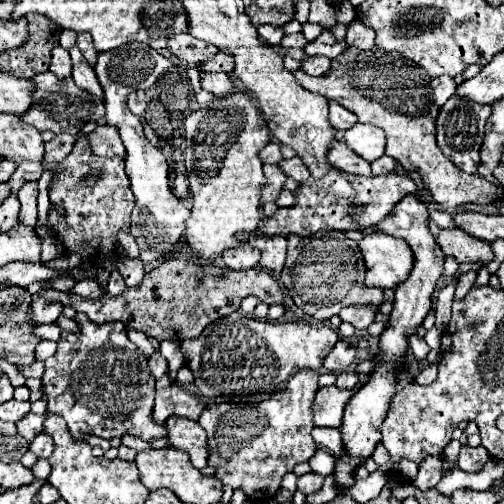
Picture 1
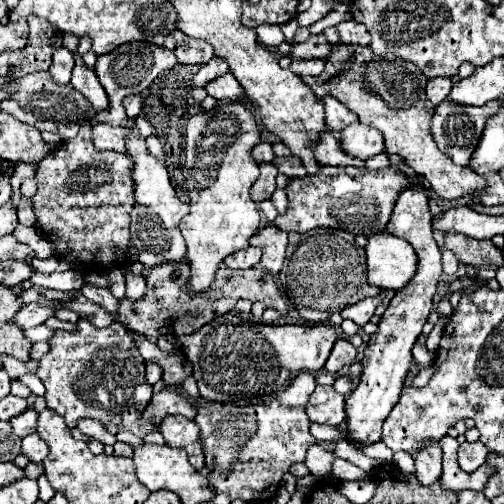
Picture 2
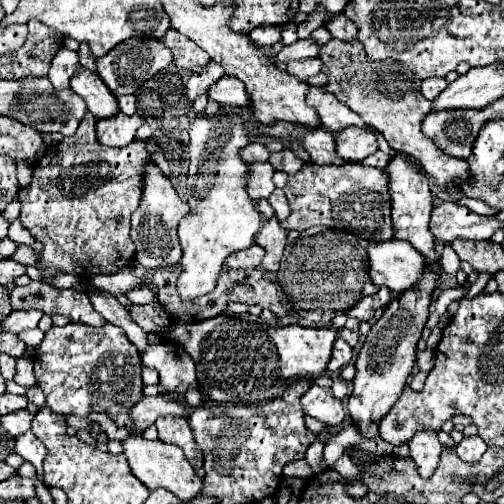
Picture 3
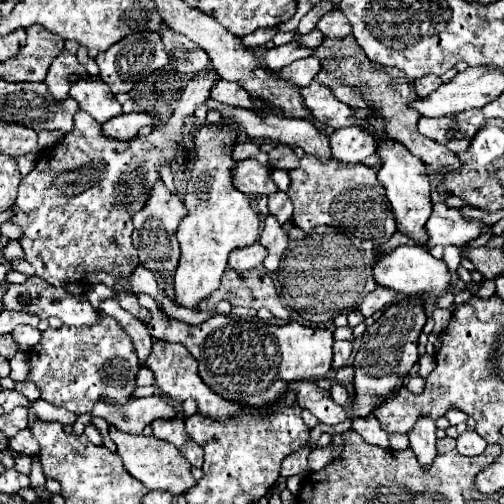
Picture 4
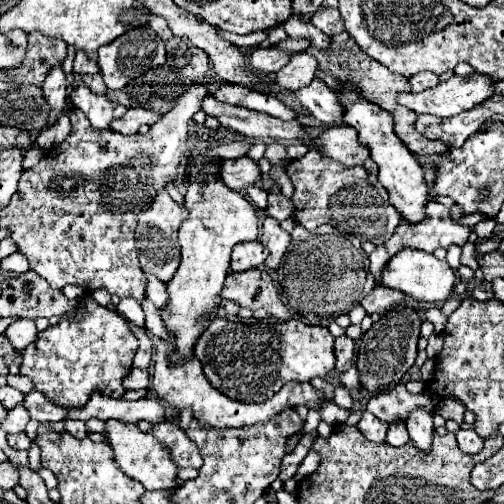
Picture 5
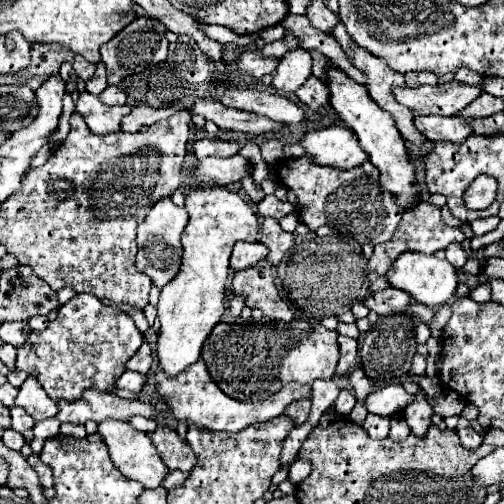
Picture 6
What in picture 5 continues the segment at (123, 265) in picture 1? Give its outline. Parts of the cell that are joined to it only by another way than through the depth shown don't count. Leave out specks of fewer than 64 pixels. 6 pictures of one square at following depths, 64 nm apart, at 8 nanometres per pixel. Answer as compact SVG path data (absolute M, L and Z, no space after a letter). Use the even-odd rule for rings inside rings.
M148 298L142 302L142 308L144 308L144 314L146 314L146 328L148 328L148 332L152 332L154 336L166 340L168 334L164 332L164 322L160 320L158 308ZM216 318L208 326L208 332L196 342L196 358L204 364L204 374L216 390L224 396L240 402L264 402L272 398L286 382L310 382L312 378L326 378L336 364L334 336L324 326L306 326L300 320L288 322L240 322L228 318Z

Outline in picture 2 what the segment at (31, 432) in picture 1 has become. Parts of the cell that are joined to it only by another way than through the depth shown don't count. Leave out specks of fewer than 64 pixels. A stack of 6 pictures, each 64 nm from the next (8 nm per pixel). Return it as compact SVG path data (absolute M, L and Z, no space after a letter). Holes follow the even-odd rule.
M28 408L28 412L22 412L22 414L14 416L14 418L10 418L8 424L12 426L12 432L18 438L24 438L28 432L36 430L36 410Z

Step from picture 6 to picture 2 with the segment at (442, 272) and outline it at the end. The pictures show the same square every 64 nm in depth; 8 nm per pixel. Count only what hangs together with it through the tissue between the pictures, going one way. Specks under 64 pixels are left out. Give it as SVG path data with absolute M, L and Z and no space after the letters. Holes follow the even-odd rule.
M376 234L366 244L368 284L384 290L402 290L418 270L414 248L390 234Z

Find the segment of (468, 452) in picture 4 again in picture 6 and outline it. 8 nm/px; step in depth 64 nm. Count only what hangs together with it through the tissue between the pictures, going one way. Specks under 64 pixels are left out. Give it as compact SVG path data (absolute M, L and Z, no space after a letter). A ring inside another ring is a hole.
M464 428L464 430L458 432L458 436L460 436L460 442L464 444L464 448L468 448L468 450L478 448L480 442L482 442L482 434L476 432L474 428Z

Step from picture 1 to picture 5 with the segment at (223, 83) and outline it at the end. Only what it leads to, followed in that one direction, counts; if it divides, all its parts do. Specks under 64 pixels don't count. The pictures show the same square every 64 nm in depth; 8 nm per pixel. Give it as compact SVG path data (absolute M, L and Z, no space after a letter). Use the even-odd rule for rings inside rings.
M222 86L212 96L224 104L234 104L234 106L242 106L248 110L264 112L264 114L270 114L270 116L284 120L284 122L298 118L296 112L290 106L286 106L280 98L252 90L248 86Z

